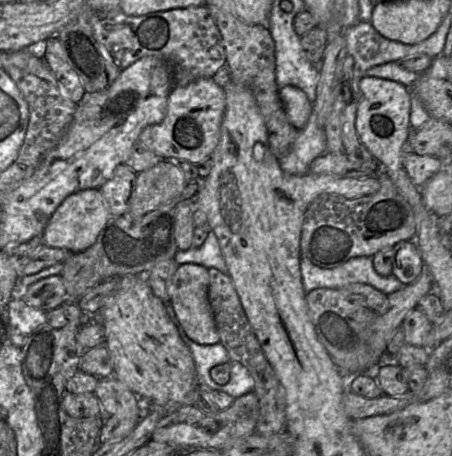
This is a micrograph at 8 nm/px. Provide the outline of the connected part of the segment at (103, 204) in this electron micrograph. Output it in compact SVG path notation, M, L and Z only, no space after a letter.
M99 189L78 191L66 197L51 215L42 234L42 245L80 253L95 243L110 218L108 204Z

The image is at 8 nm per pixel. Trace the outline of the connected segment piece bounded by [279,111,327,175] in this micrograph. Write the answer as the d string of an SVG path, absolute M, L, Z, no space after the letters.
M312 111L307 125L299 130L290 152L279 160L288 174L304 175L309 172L312 161L327 151L327 136L317 114Z

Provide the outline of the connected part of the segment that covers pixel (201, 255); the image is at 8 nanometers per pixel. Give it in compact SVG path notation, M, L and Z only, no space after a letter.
M210 231L205 242L199 248L190 248L185 251L178 250L173 257L178 265L192 263L207 269L216 268L228 274L228 268L220 248L217 236Z

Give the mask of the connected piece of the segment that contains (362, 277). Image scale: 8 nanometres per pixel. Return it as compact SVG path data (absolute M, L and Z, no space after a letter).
M301 254L300 269L305 293L317 288L341 289L352 283L364 283L388 295L405 286L393 274L380 275L371 256L358 256L334 268L321 268Z

